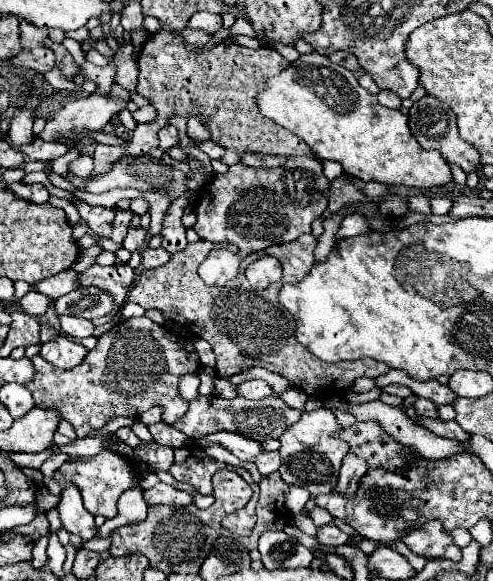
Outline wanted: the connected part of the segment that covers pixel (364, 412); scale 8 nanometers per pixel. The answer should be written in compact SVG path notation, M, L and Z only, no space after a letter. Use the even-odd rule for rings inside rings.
M341 398L341 400L345 402L347 412L353 414L357 420L379 420L383 424L383 430L387 430L391 436L395 436L397 442L403 442L403 444L415 448L415 452L419 452L427 460L431 460L431 458L441 460L441 458L463 452L463 448L457 446L457 442L439 438L439 436L427 432L423 426L413 424L401 408L387 406L381 400L373 400L373 402L365 402L365 404L351 404L345 398Z

